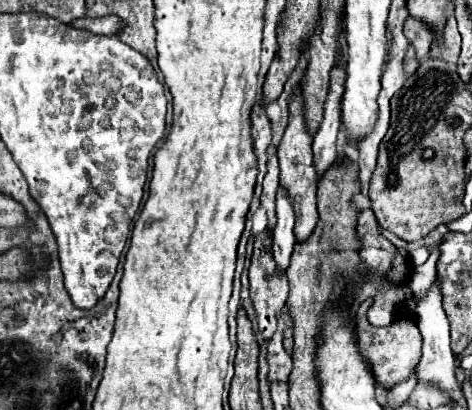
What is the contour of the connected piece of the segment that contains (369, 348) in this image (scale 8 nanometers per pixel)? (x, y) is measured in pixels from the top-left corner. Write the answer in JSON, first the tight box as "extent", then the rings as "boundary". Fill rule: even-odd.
{"extent":[357,300,421,390],"boundary":[[[365,300],[359,304],[357,308],[357,336],[359,336],[359,346],[363,356],[367,356],[367,362],[371,364],[371,372],[375,372],[375,378],[379,380],[379,386],[383,390],[393,388],[395,384],[407,380],[413,374],[413,368],[419,362],[421,356],[421,336],[419,336],[419,328],[413,322],[413,316],[405,316],[399,314],[395,318],[393,324],[385,326],[385,328],[375,328],[369,324],[367,320],[367,308],[373,304],[373,300]]]}

